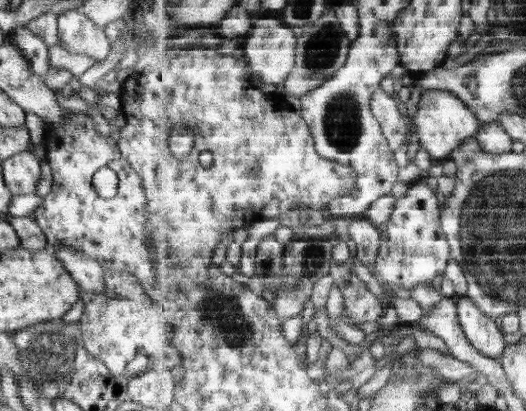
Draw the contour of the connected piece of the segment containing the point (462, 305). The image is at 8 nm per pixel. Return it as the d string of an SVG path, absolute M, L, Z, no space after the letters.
M457 296L462 325L470 341L490 357L501 358L510 348L507 332L469 296Z

